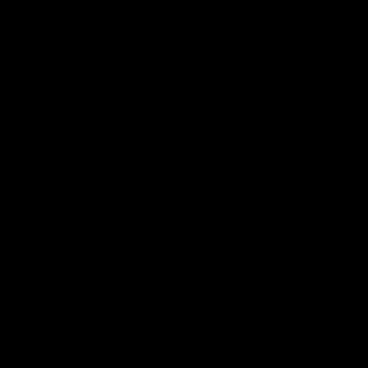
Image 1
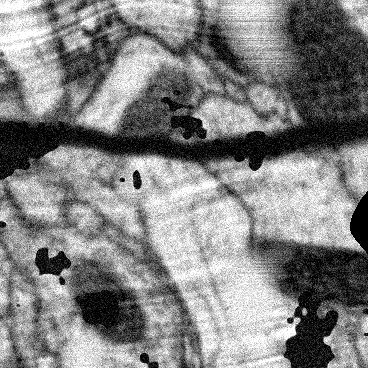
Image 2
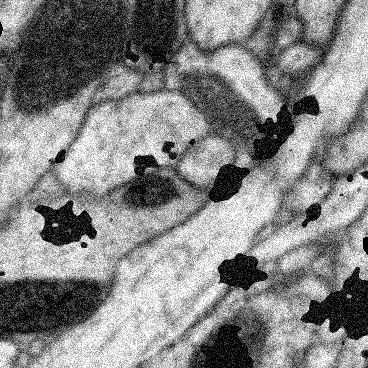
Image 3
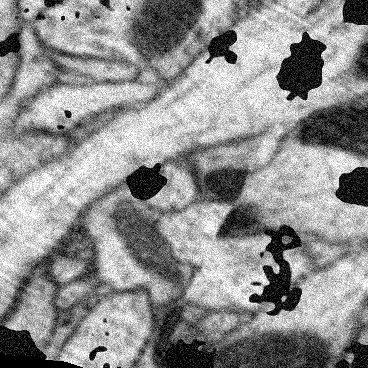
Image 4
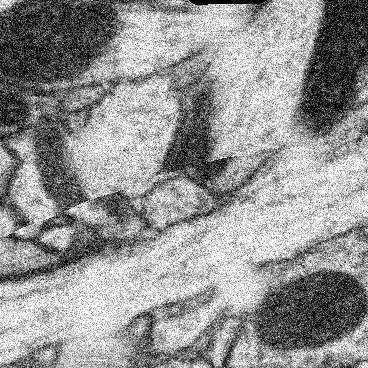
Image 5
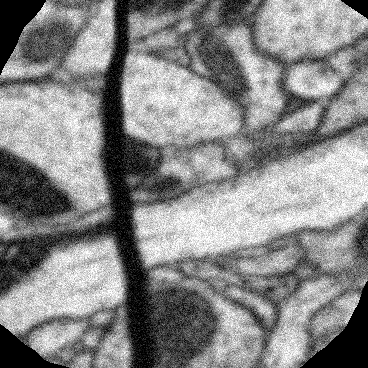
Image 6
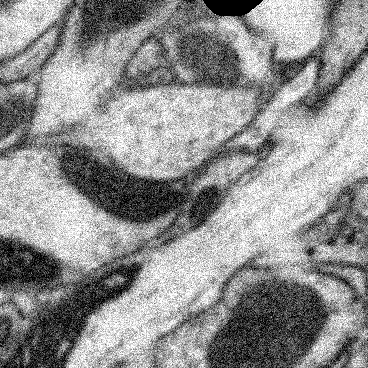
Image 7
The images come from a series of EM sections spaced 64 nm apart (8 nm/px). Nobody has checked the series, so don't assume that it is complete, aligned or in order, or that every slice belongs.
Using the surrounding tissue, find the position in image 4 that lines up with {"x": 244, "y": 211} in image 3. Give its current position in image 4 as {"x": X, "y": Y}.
{"x": 150, "y": 133}

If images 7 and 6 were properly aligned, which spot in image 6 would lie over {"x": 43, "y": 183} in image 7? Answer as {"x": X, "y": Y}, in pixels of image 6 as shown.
{"x": 78, "y": 122}

